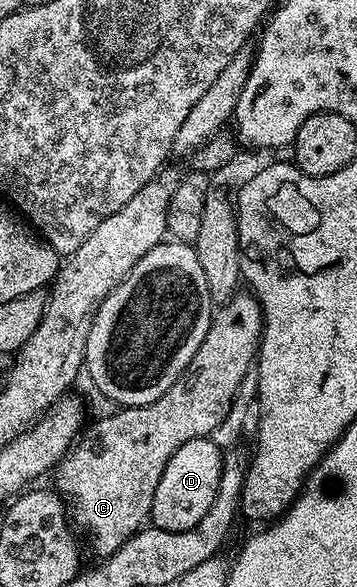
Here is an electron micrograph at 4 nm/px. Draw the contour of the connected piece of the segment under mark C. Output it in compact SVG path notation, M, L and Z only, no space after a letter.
M236 294L229 302L218 305L201 346L197 346L197 354L193 354L189 366L177 378L177 382L173 382L173 386L169 386L169 390L165 390L157 402L140 408L120 407L113 418L88 423L54 469L54 487L69 505L69 516L74 527L88 532L87 540L99 558L113 555L133 533L148 523L153 494L161 482L161 474L165 474L169 458L173 458L173 454L177 454L185 442L193 442L202 436L210 437L211 432L229 414L231 401L238 394L242 380L256 363L259 341L263 338L263 307L254 295L243 295Z

